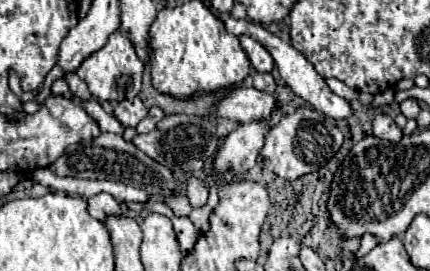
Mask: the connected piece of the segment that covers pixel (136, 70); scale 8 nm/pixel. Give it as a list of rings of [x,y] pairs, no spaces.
[[[116,30],[108,42],[92,52],[76,70],[76,74],[88,84],[92,98],[96,100],[108,100],[108,102],[118,102],[130,96],[136,96],[140,92],[140,84],[142,84],[142,72],[144,72],[144,64],[142,60],[136,56],[136,50],[132,46],[132,42],[124,36],[124,32]]]

